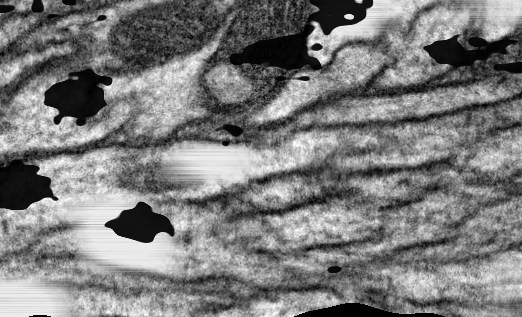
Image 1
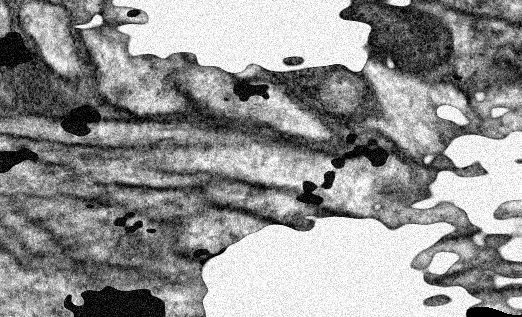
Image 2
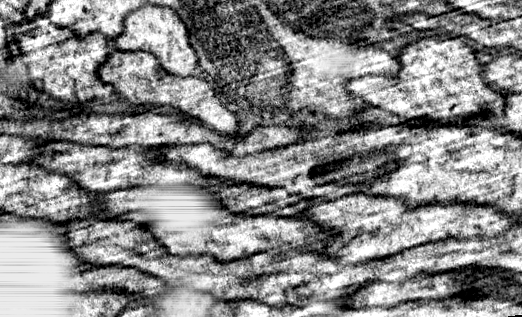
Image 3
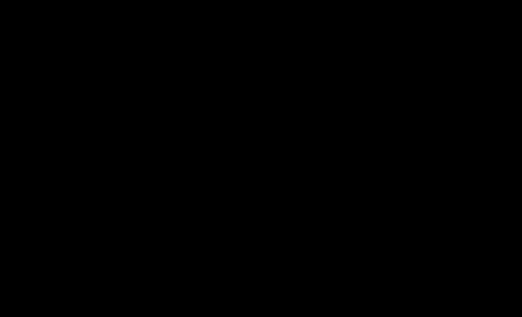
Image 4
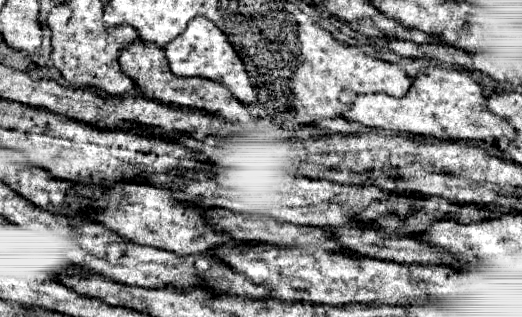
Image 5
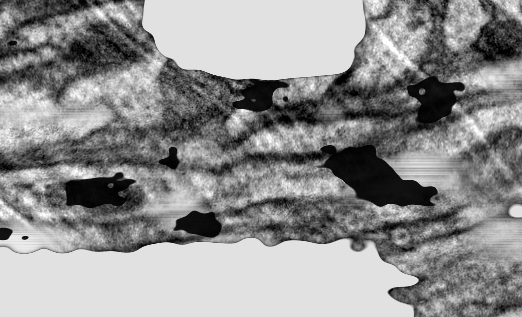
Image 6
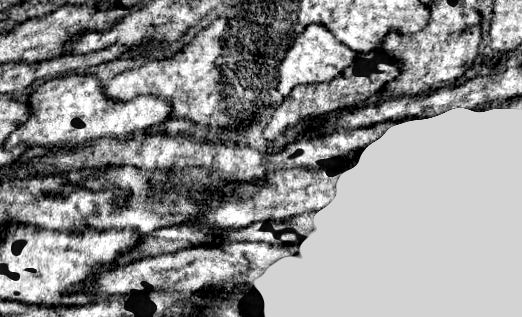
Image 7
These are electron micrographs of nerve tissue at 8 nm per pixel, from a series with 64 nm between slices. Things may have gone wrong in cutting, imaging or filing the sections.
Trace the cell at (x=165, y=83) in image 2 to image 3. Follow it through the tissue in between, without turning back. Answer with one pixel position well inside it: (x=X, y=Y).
(x=67, y=68)

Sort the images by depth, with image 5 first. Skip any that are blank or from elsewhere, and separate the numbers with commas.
5, 7, 6, 3, 1, 2

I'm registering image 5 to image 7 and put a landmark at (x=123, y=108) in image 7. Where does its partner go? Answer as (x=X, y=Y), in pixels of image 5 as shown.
(x=404, y=108)

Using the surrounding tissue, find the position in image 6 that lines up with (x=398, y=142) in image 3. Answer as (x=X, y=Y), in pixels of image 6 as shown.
(x=48, y=176)

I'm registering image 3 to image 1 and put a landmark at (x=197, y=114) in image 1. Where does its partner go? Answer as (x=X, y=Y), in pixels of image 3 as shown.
(x=304, y=110)

